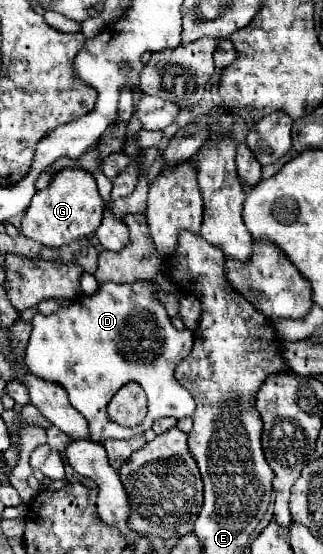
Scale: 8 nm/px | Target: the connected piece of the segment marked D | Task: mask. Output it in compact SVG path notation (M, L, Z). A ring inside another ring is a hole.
M164 270L158 272L156 280L150 282L134 282L134 284L100 284L98 292L92 296L82 296L72 302L72 306L62 306L52 314L36 314L32 318L32 334L28 340L24 364L28 372L42 380L52 380L60 384L68 392L70 404L88 420L90 434L96 442L104 442L106 438L132 438L136 434L144 434L154 420L164 416L186 418L194 414L194 398L188 394L184 386L180 386L174 378L174 368L180 360L184 360L194 344L194 336L190 330L176 330L164 310L164 306L156 300L154 288L162 288L166 292L176 292L176 284L166 278ZM138 380L148 396L148 414L142 424L134 428L124 428L112 422L106 414L106 406L112 396L120 390L122 384Z

